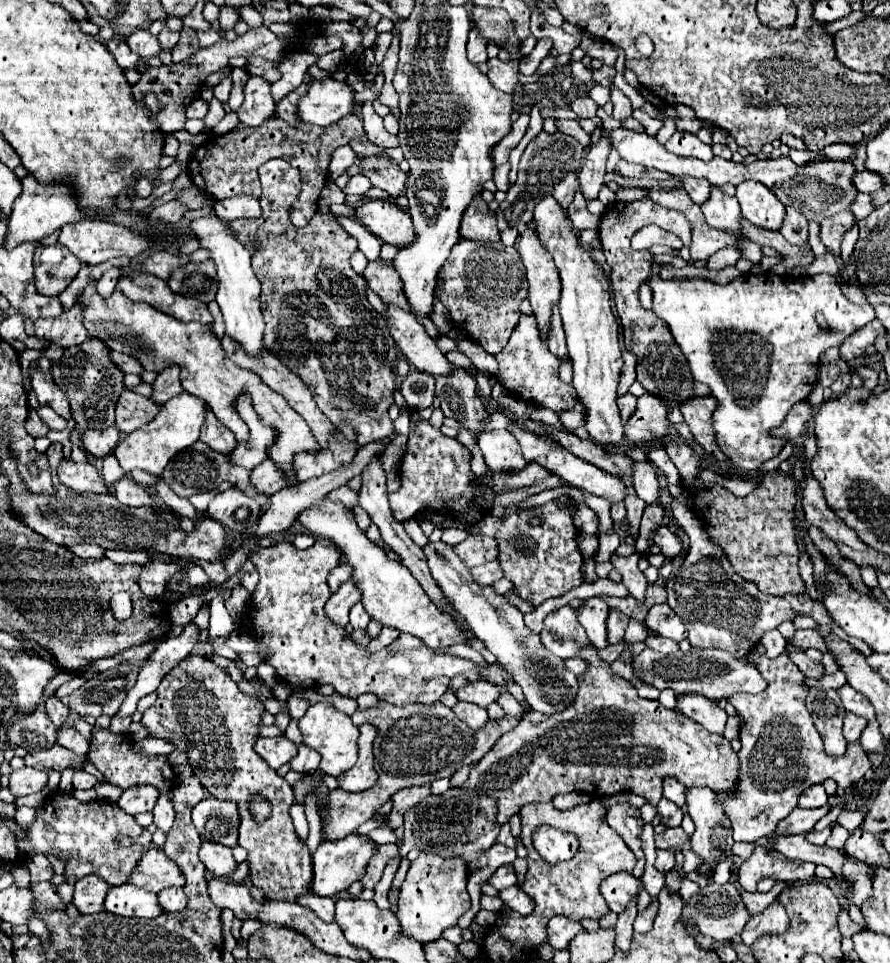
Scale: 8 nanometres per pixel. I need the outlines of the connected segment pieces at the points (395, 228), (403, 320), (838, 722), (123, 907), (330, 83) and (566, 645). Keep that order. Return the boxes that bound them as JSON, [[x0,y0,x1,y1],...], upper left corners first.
[[355,201,413,245],[385,307,449,375],[807,689,847,757],[103,883,161,919],[297,77,355,127],[541,605,591,659]]

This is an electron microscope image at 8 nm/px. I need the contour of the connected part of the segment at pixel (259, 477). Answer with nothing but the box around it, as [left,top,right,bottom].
[249,459,285,497]

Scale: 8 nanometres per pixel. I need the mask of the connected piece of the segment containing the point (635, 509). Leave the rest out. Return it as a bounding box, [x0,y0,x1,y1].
[621,477,645,535]

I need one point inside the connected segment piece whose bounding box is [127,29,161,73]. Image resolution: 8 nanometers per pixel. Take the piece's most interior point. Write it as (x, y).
(142, 42)

